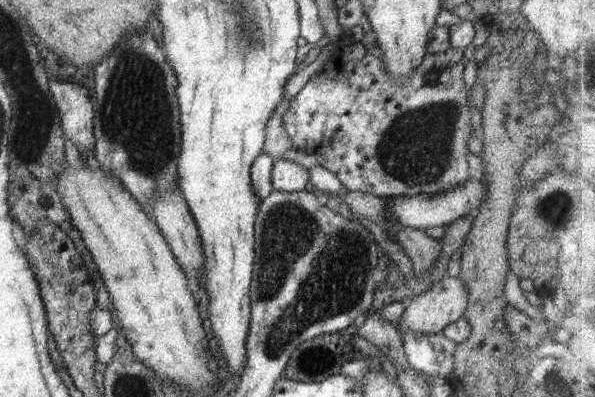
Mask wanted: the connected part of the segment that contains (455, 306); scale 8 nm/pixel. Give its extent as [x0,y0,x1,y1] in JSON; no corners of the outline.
[398,275,469,335]

